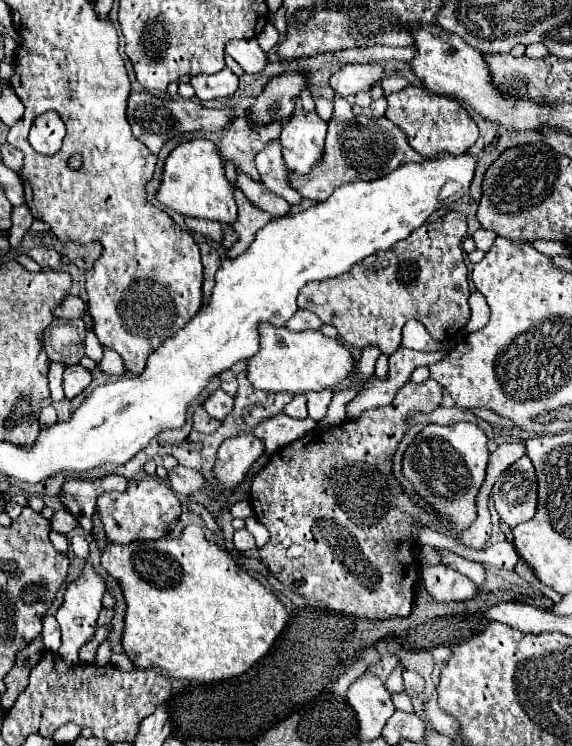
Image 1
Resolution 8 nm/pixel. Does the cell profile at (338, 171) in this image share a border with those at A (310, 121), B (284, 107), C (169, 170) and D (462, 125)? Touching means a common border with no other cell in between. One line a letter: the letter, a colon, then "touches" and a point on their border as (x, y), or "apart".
A: touches (319, 157)
B: apart
C: apart
D: touches (405, 136)

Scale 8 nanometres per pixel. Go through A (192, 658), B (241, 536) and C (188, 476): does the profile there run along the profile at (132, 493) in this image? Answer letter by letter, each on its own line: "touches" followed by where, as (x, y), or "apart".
A: touches (140, 540)
B: apart
C: touches (172, 490)

